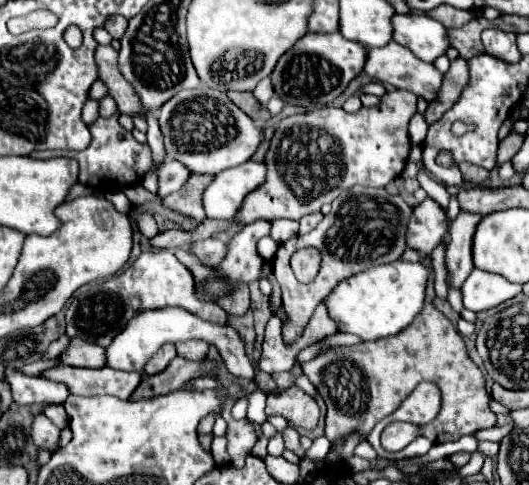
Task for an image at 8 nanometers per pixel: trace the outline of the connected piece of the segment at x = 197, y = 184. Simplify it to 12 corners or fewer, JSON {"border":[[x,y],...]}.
{"border":[[191,174],[163,206],[191,220],[205,220],[201,192],[211,176]]}

